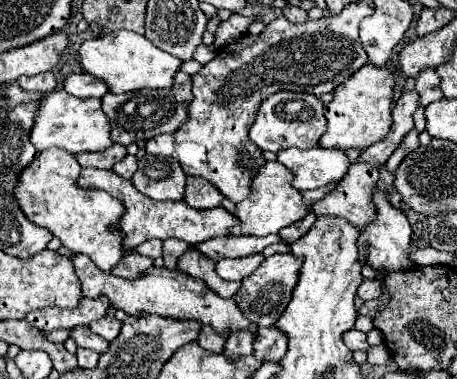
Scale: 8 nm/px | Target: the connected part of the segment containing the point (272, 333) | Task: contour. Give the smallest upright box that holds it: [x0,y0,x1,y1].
[253,326,287,362]

